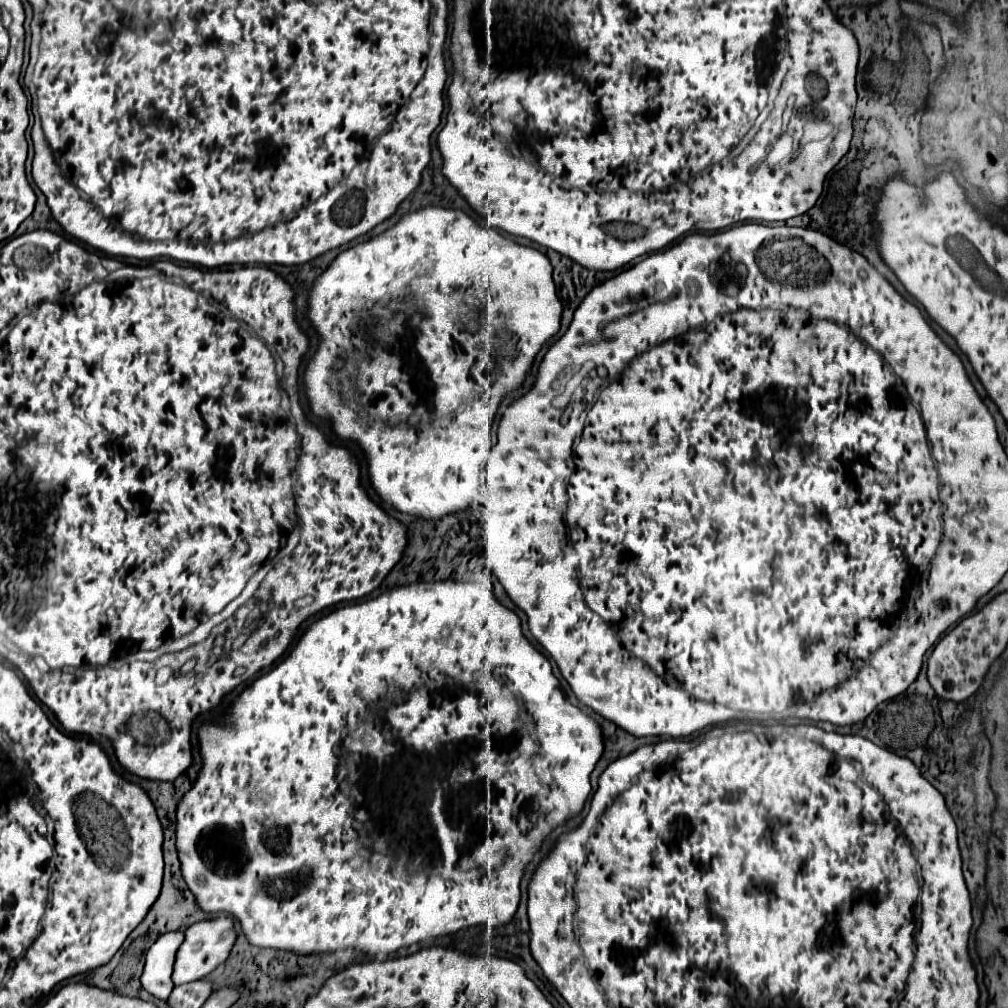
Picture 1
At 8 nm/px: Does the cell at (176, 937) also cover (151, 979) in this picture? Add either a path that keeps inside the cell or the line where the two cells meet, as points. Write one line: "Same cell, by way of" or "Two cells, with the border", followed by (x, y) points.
Same cell, by way of (161, 958)

